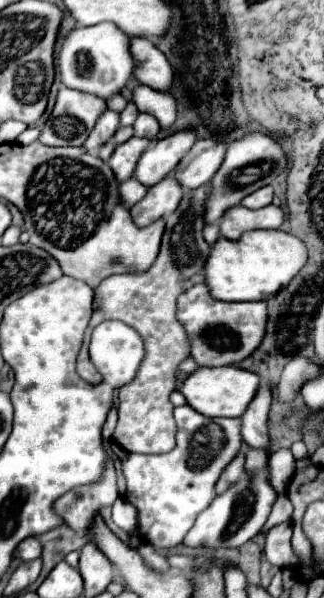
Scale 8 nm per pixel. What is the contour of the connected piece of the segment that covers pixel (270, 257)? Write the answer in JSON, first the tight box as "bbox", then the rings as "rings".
{"bbox":[206,231,306,301],"rings":[[[248,231],[240,241],[222,237],[206,261],[206,285],[220,301],[268,301],[298,275],[306,261],[304,241],[286,231]]]}

